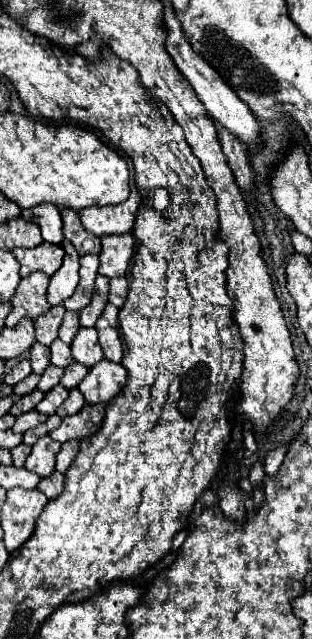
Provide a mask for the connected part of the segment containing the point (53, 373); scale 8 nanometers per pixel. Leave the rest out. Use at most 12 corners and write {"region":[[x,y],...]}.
{"region":[[49,365],[41,375],[43,393],[59,385],[63,369]]}

